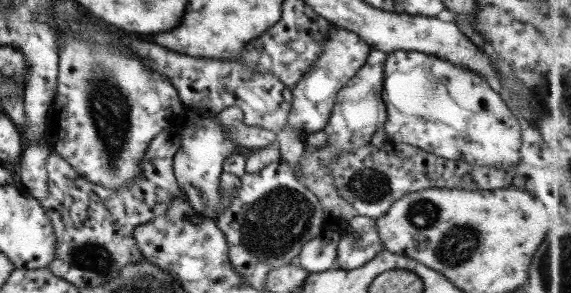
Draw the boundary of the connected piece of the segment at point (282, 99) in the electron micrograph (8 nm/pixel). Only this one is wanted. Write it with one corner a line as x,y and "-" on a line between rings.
135,38
122,40
127,48
140,56
142,64
164,75
176,90
183,106
192,106
193,103
198,113
210,111
210,114
217,114
224,108
236,106
242,110
244,121
249,126
260,126
275,134
281,129
289,129
287,119
292,94
290,89
271,73
256,73
256,70
245,69
243,63
235,60
189,58
169,52
161,46
153,46
149,42
139,42

